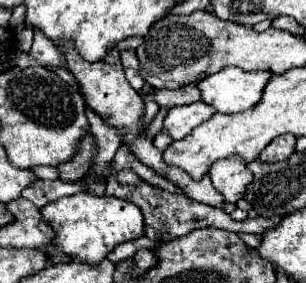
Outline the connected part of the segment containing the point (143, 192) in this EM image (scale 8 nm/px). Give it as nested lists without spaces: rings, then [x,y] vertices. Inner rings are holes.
[[[129,169],[119,171],[115,175],[117,175],[117,187],[109,187],[107,189],[107,195],[115,195],[117,193],[117,197],[123,197],[125,201],[135,203],[141,209],[143,217],[145,217],[145,237],[149,237],[153,241],[171,241],[173,237],[187,235],[189,231],[201,229],[201,227],[217,227],[217,229],[229,229],[229,231],[235,231],[235,233],[243,231],[243,233],[257,233],[257,235],[261,235],[265,229],[269,229],[269,227],[275,225],[271,219],[265,219],[265,217],[235,221],[235,219],[231,219],[219,207],[211,207],[211,205],[205,205],[205,203],[197,203],[197,201],[191,201],[185,195],[157,189],[157,187],[145,183],[137,173],[133,173]]]

